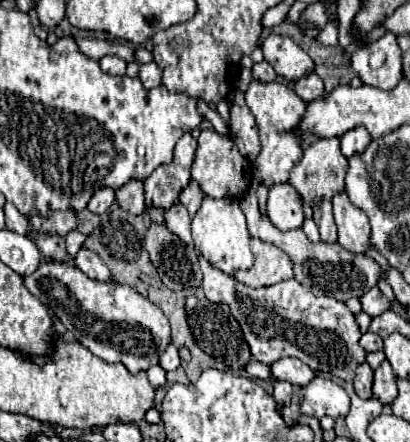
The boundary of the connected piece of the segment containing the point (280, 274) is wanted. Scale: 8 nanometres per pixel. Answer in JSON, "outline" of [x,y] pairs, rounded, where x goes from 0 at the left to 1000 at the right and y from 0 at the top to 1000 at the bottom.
{"outline":[[[615,541],[610,559],[615,559],[624,590],[620,590],[615,609],[571,618],[571,627],[585,640],[595,640],[605,649],[659,649],[683,636],[712,631],[712,622],[717,622],[712,586],[693,568],[683,568],[678,559],[668,559],[659,550],[644,550],[634,541]]]}

